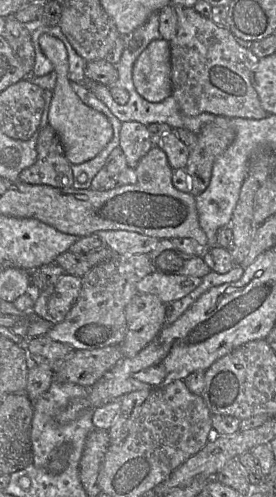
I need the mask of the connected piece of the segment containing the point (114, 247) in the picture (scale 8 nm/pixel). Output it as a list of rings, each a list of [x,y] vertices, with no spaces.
[[[103,230],[95,233],[113,255],[149,254],[159,239],[126,230]]]

